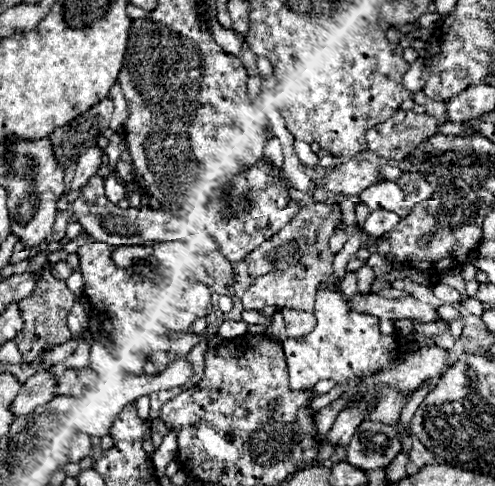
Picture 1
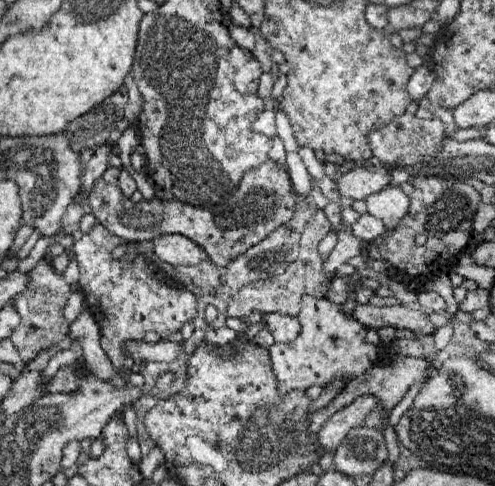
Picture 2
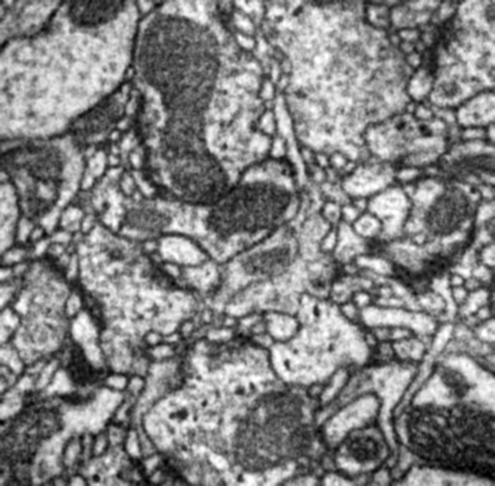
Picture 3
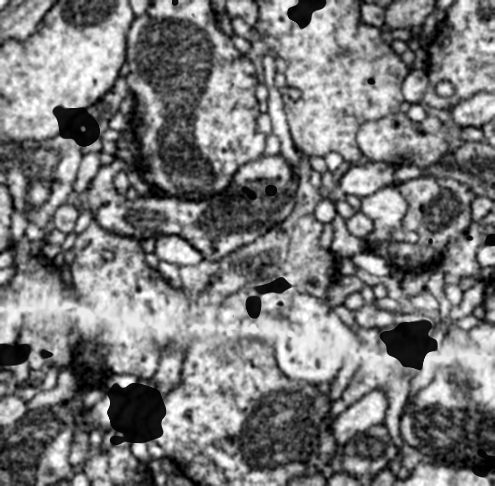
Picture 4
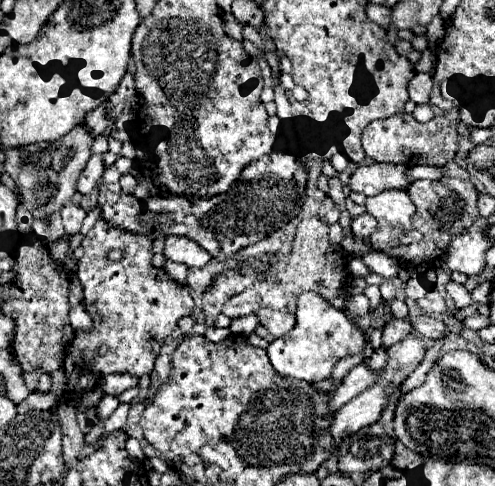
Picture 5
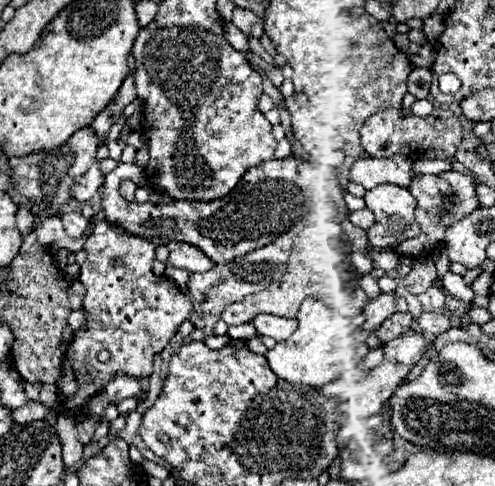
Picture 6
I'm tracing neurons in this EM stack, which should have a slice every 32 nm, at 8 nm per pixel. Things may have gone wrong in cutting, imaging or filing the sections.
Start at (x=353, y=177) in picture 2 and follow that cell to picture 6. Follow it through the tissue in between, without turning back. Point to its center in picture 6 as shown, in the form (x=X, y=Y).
(x=370, y=173)

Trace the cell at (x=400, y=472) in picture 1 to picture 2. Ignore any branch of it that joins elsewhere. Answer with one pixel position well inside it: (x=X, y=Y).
(x=383, y=478)

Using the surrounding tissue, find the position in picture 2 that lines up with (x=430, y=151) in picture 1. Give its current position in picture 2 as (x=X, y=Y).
(x=434, y=156)

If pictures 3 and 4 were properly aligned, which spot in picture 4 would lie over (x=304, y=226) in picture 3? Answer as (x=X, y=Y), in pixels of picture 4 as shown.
(x=298, y=226)

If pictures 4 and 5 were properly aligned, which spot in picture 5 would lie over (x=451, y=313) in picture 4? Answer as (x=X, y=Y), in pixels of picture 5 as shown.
(x=457, y=313)

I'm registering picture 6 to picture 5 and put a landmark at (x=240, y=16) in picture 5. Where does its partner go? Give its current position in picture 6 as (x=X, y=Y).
(x=241, y=22)

